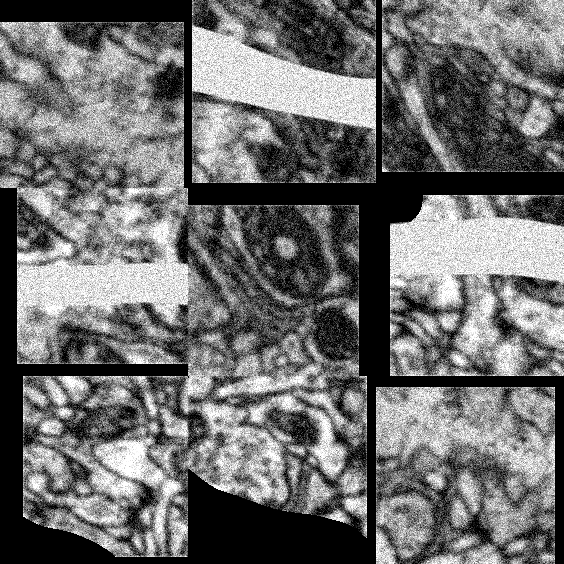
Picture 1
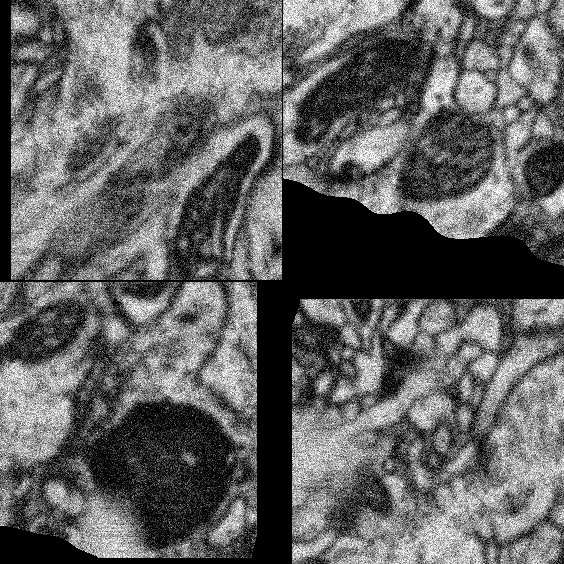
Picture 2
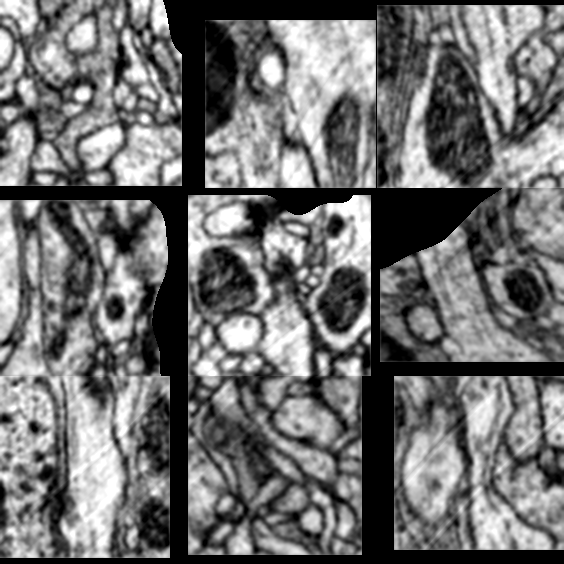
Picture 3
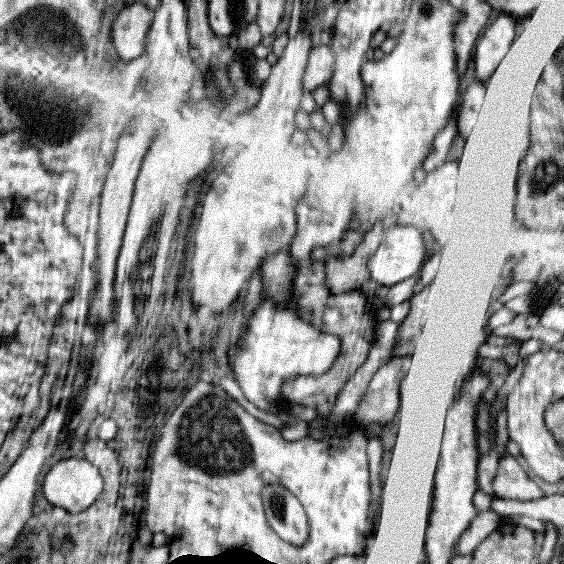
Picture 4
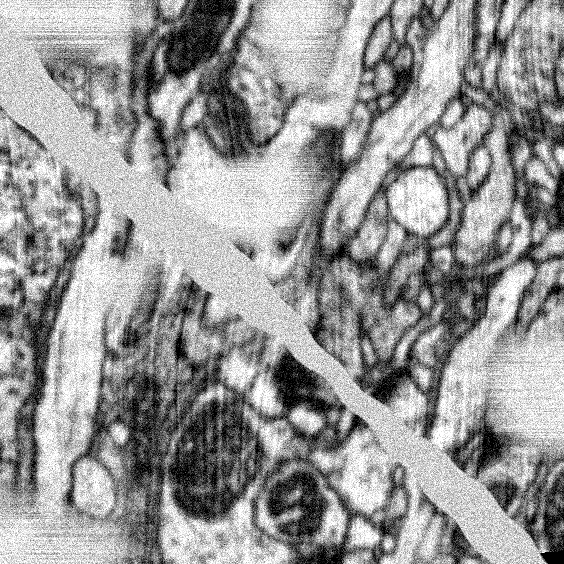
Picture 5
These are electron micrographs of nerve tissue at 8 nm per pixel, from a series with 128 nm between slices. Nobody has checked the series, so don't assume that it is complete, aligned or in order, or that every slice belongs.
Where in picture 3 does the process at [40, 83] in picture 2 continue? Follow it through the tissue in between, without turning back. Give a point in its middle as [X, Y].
[527, 91]

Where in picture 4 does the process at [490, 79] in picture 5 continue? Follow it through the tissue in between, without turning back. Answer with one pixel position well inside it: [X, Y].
[469, 116]

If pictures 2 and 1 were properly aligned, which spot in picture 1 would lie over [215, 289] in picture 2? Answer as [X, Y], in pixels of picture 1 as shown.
[74, 196]

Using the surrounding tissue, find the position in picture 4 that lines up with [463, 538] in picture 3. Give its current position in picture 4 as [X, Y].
[238, 310]

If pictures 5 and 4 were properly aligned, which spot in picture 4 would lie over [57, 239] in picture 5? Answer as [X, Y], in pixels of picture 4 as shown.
[58, 270]

